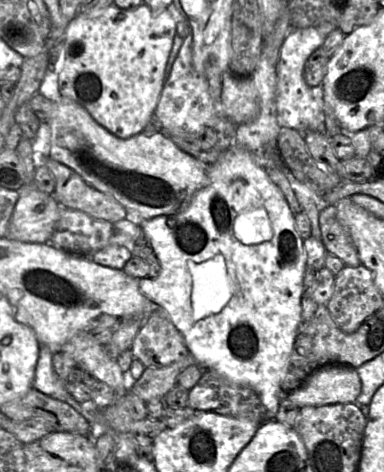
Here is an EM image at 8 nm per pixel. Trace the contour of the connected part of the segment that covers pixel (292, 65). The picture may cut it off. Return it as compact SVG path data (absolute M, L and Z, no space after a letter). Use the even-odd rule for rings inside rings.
M317 27L292 28L282 43L276 83L276 110L280 128L288 127L301 133L312 129L325 132L322 86L311 87L304 79L305 63L322 46L324 39L325 35Z

